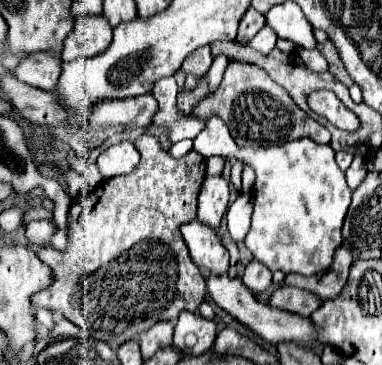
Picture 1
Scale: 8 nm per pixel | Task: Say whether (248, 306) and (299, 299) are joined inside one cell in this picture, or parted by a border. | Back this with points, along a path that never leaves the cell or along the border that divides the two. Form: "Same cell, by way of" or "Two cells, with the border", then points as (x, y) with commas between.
Two cells, with the border (269, 303), (274, 308), (279, 308), (280, 310), (292, 312), (292, 314), (299, 314), (300, 316), (304, 316), (304, 318), (309, 318)

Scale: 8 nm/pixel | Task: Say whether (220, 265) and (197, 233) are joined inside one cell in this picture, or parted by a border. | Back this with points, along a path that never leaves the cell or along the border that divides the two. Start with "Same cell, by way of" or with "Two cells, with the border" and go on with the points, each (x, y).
Same cell, by way of (216, 262), (202, 250)

